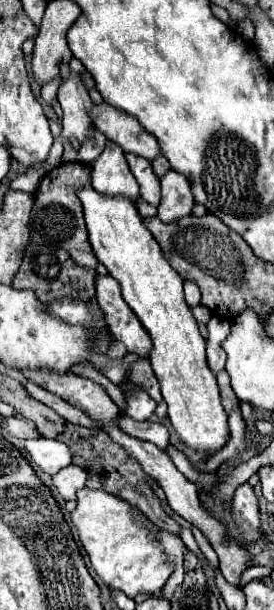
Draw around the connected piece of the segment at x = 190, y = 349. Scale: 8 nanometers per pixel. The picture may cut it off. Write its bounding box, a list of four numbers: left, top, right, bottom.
[77,187,229,451]

